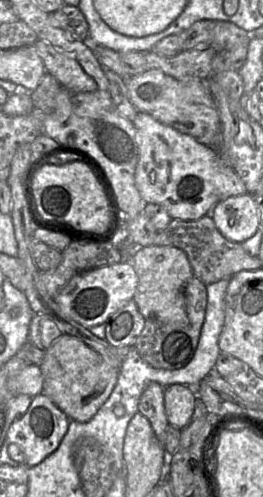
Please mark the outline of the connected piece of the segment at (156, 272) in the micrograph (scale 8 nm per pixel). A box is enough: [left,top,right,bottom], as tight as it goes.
[124,245,194,326]

